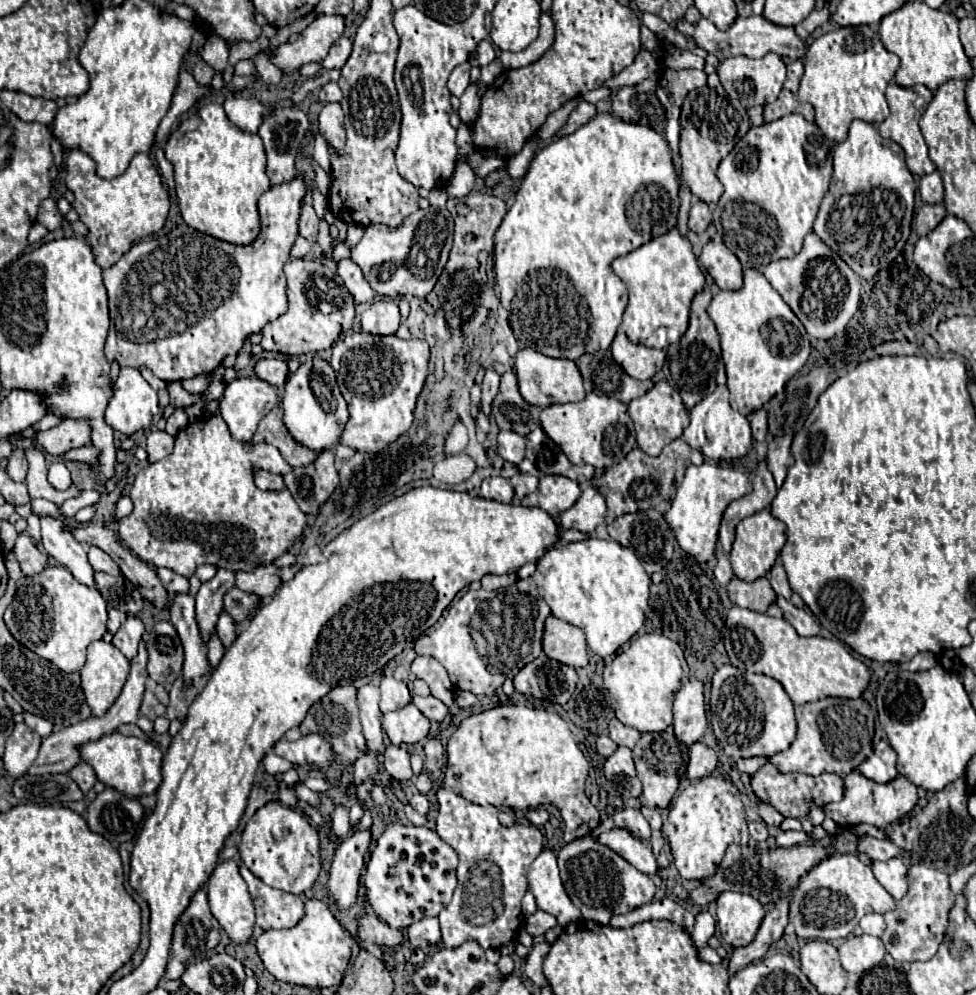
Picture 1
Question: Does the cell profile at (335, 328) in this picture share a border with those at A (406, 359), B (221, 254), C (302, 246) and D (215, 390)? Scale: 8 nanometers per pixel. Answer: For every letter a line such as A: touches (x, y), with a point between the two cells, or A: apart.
A: touches (339, 337)
B: touches (286, 297)
C: touches (299, 257)
D: apart

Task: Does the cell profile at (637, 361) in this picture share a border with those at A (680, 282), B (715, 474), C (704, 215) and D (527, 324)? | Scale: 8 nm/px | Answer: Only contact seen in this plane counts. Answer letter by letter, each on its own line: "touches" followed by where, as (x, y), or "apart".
A: touches (640, 344)
B: apart
C: apart
D: touches (613, 339)

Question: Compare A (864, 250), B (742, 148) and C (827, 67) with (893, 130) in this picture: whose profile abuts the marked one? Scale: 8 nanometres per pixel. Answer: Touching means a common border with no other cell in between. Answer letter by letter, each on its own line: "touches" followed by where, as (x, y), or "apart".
A: touches (899, 146)
B: apart
C: touches (888, 110)

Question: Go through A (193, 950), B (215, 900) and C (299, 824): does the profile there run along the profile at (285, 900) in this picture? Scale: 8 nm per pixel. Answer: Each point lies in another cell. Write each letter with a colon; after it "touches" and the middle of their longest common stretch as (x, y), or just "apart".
A: apart
B: touches (248, 891)
C: touches (265, 882)

